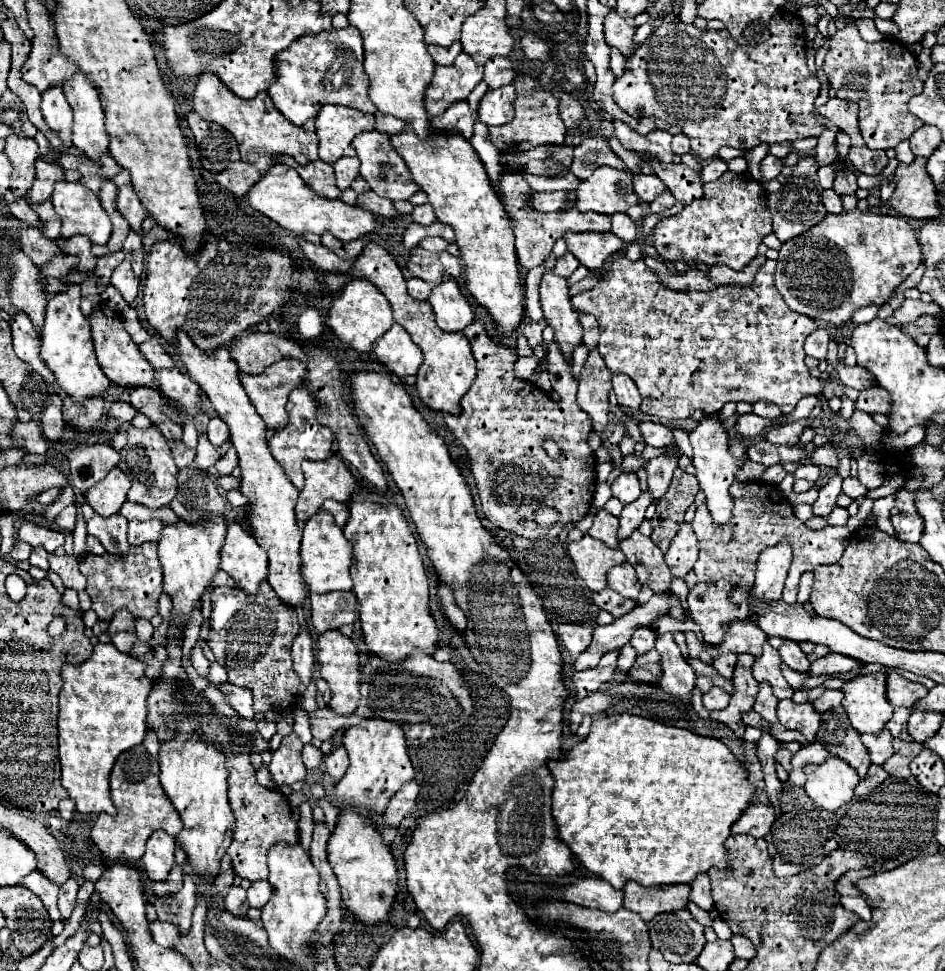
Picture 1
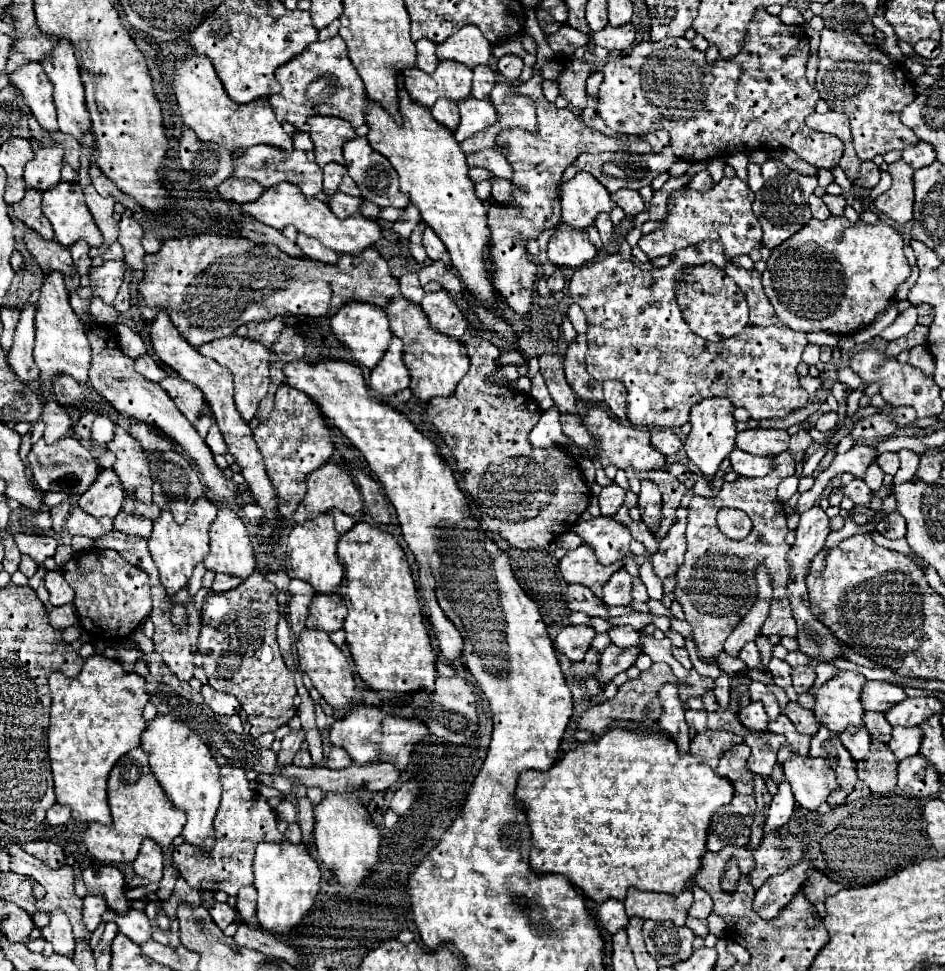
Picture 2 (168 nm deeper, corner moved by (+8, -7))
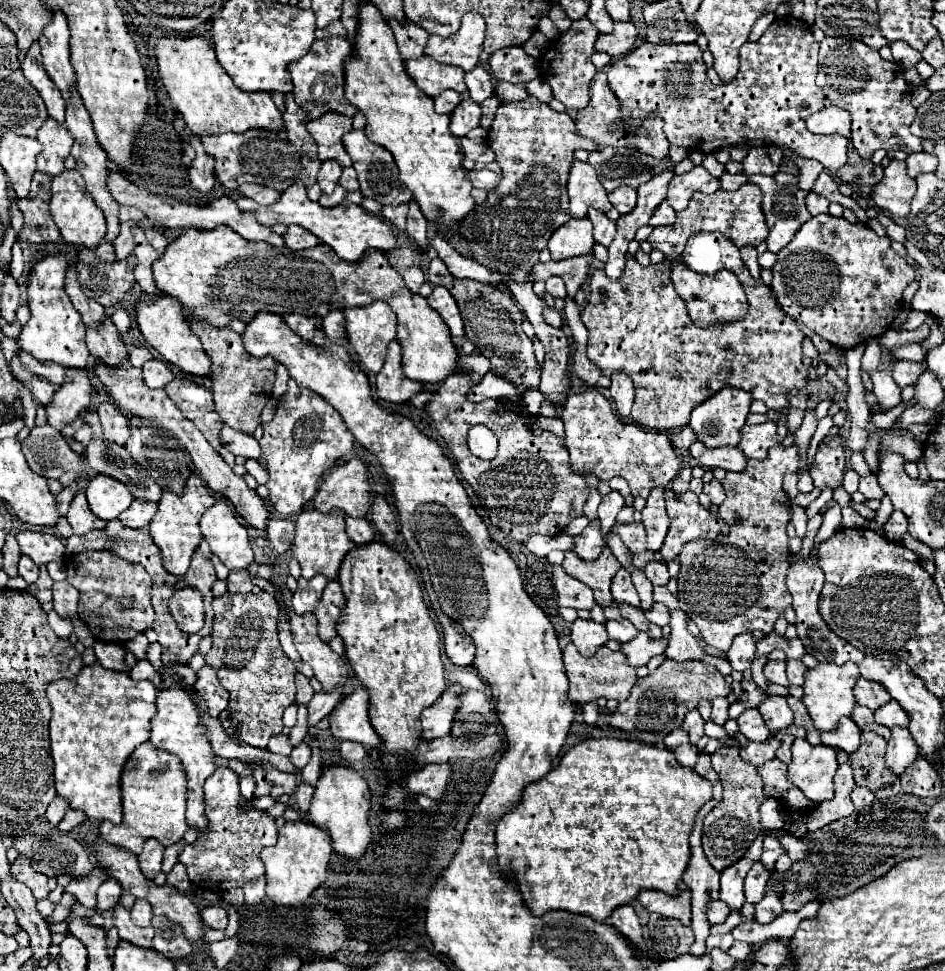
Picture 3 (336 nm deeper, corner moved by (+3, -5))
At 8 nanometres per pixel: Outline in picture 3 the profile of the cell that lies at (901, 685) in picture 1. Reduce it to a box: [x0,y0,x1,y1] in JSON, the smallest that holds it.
[853,678,891,710]

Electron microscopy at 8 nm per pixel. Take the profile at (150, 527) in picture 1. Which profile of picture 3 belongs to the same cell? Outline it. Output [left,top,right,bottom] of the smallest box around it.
[119,500,157,528]

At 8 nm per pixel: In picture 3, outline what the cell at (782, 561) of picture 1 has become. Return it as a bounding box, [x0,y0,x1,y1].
[727,634,755,672]

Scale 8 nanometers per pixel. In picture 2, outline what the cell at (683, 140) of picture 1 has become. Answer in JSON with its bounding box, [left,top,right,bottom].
[574,144,678,192]

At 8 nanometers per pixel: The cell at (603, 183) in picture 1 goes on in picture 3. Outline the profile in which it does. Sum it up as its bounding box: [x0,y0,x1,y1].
[567,160,611,218]

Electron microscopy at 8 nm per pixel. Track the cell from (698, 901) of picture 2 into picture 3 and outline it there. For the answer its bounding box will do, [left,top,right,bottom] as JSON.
[707,900,731,924]

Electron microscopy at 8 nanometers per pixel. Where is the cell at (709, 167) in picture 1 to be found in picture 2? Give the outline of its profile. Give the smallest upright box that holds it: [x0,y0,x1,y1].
[708,158,726,184]

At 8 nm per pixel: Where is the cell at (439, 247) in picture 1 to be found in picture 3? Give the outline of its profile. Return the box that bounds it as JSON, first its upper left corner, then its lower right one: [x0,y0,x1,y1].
[407,200,427,244]

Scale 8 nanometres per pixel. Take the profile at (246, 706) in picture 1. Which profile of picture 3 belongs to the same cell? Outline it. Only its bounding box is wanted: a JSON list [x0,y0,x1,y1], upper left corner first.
[193,664,229,718]

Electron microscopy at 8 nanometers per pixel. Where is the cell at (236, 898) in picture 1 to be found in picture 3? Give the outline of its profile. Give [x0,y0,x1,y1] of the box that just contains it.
[201,906,227,930]

